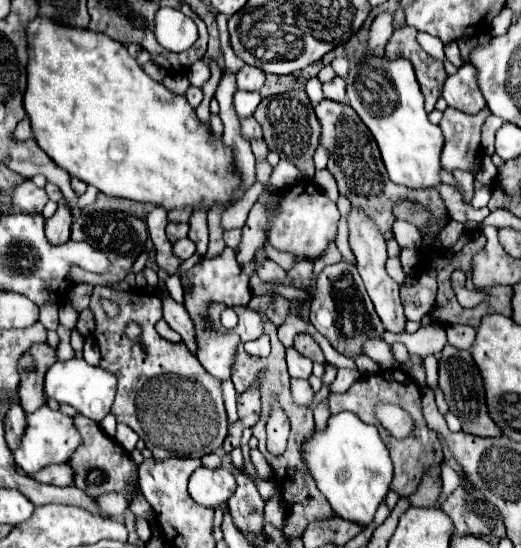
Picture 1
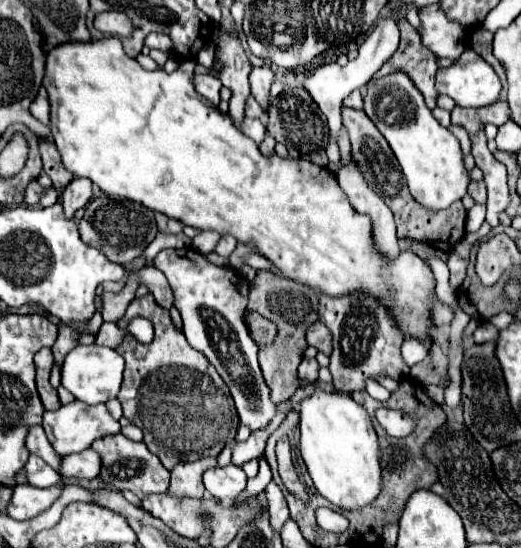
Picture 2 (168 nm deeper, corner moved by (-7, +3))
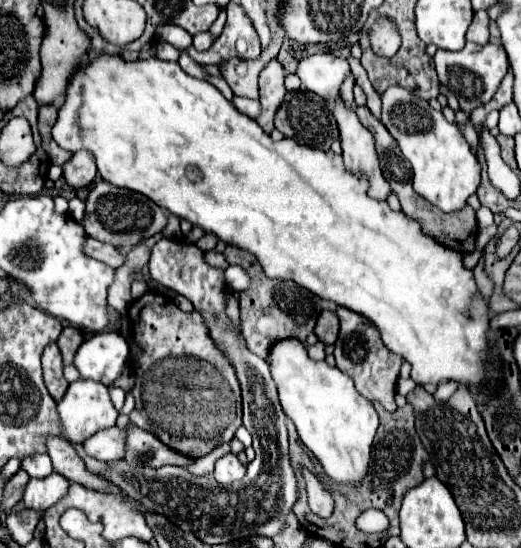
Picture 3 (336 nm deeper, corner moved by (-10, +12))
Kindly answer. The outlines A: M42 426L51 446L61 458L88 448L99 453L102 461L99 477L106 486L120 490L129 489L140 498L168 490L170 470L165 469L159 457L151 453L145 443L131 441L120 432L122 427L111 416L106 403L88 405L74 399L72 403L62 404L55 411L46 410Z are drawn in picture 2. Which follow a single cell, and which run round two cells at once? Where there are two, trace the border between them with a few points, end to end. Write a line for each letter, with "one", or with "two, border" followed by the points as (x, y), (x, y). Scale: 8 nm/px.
A: two, border (119, 432), (98, 438), (91, 444), (92, 447)

